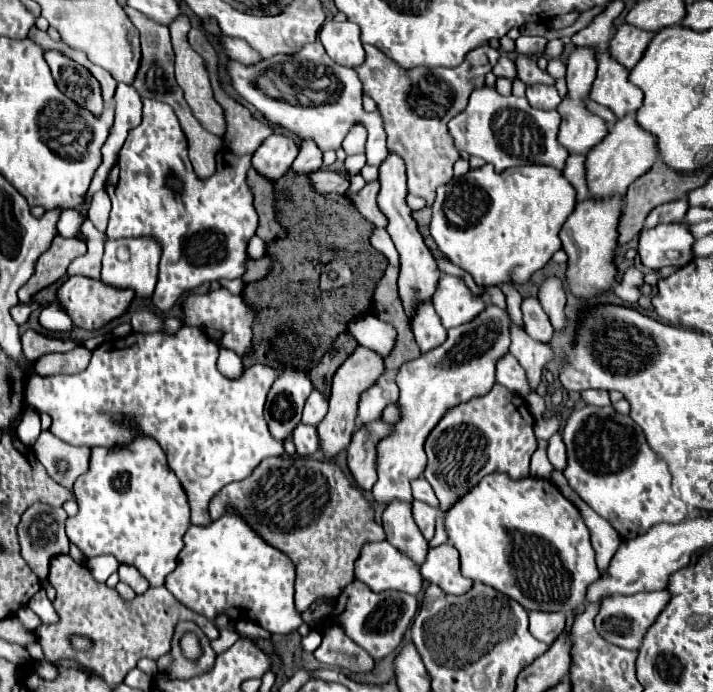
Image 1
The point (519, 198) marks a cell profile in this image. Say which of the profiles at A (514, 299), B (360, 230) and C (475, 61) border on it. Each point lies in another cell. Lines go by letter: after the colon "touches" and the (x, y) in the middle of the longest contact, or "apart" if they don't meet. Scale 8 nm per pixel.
A: touches (506, 283)
B: apart
C: touches (437, 187)

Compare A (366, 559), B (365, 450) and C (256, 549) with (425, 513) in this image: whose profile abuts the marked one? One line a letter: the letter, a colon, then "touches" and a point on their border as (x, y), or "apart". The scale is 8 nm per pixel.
A: apart
B: apart
C: apart

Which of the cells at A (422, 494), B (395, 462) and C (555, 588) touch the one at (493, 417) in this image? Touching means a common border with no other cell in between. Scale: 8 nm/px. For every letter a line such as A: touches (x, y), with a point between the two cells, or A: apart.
A: touches (432, 489)
B: touches (440, 420)
C: touches (480, 482)

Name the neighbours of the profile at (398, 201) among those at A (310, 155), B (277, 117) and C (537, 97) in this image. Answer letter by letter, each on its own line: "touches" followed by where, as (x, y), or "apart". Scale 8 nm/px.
A: apart
B: touches (384, 160)
C: apart

